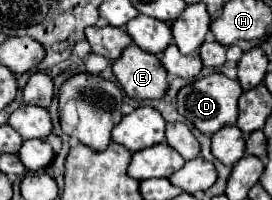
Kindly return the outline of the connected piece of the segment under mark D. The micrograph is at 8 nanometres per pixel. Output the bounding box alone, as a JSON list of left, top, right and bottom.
[176,72,242,136]

